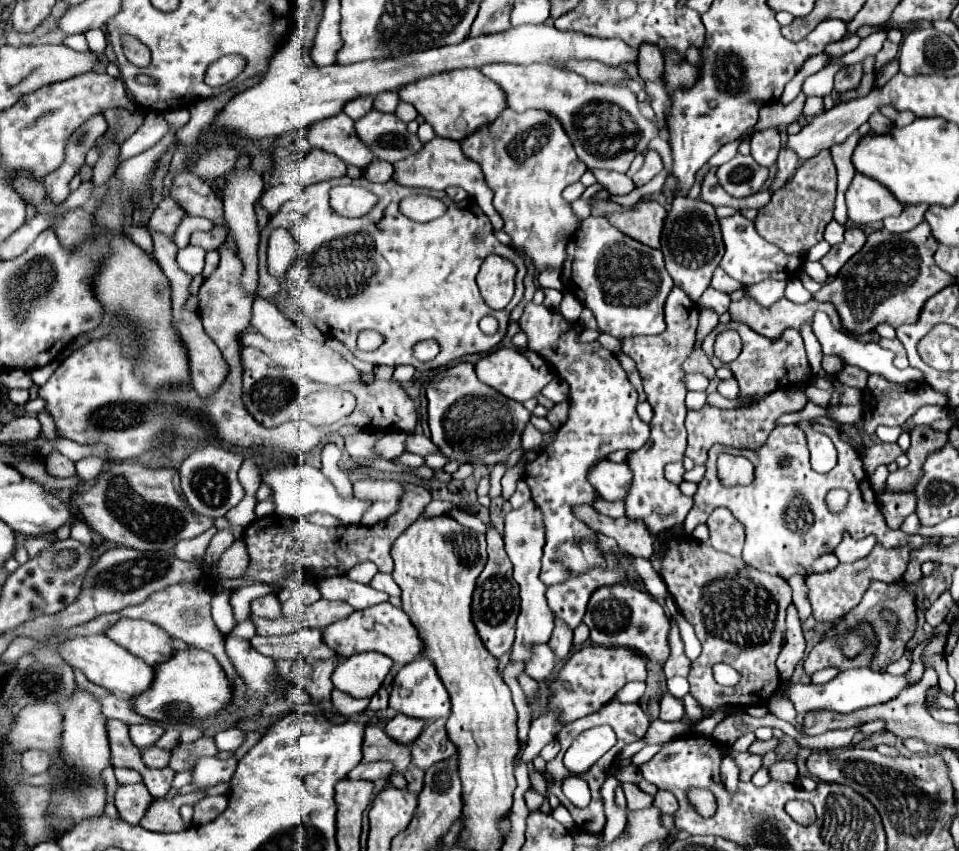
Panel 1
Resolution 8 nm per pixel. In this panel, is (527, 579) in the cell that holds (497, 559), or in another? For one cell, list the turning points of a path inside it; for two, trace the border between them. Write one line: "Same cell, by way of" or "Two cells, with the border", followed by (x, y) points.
Two cells, with the border (503, 535), (504, 547), (513, 565), (513, 576), (519, 585), (519, 596), (521, 599), (520, 614), (516, 623), (515, 641), (510, 652)

